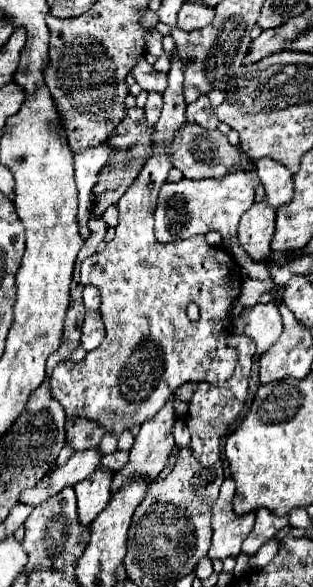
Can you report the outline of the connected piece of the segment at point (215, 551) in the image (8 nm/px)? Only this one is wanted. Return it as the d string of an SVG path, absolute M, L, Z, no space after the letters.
M226 479L220 489L220 497L214 503L212 513L212 547L208 551L208 559L228 559L240 555L242 541L250 535L254 527L254 513L248 515L236 515L232 511L232 497L234 497L236 485L234 479Z

